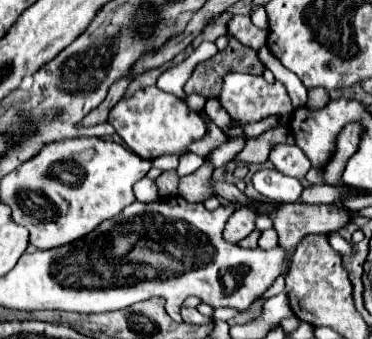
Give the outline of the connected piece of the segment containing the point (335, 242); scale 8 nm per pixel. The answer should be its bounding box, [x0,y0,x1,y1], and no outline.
[327,232,351,254]

